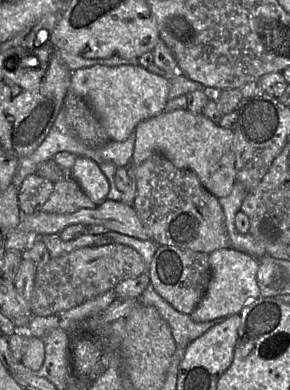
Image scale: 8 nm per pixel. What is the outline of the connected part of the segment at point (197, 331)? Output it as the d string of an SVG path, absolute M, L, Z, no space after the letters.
M151 283L142 293L140 302L157 308L171 328L176 347L187 348L191 342L202 336L211 327L226 319L217 318L207 322L195 322L191 319L190 315L177 311L164 300L155 291Z

